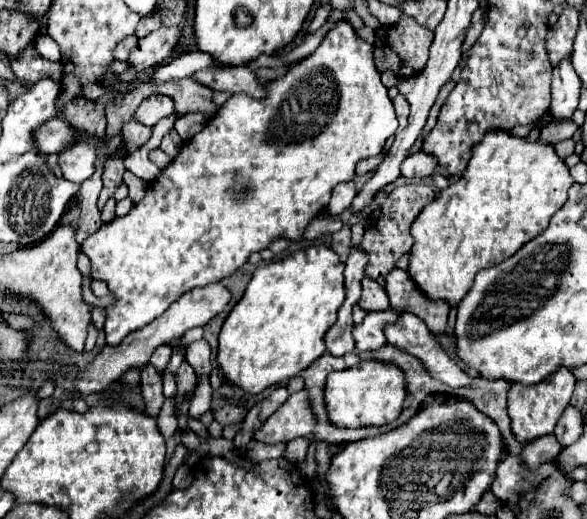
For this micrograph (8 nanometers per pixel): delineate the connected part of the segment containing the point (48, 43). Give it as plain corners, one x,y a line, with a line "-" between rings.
41,33
36,38
34,46
38,52
41,52
41,56
45,56
47,60
53,60
53,62
60,61
60,48
48,34

